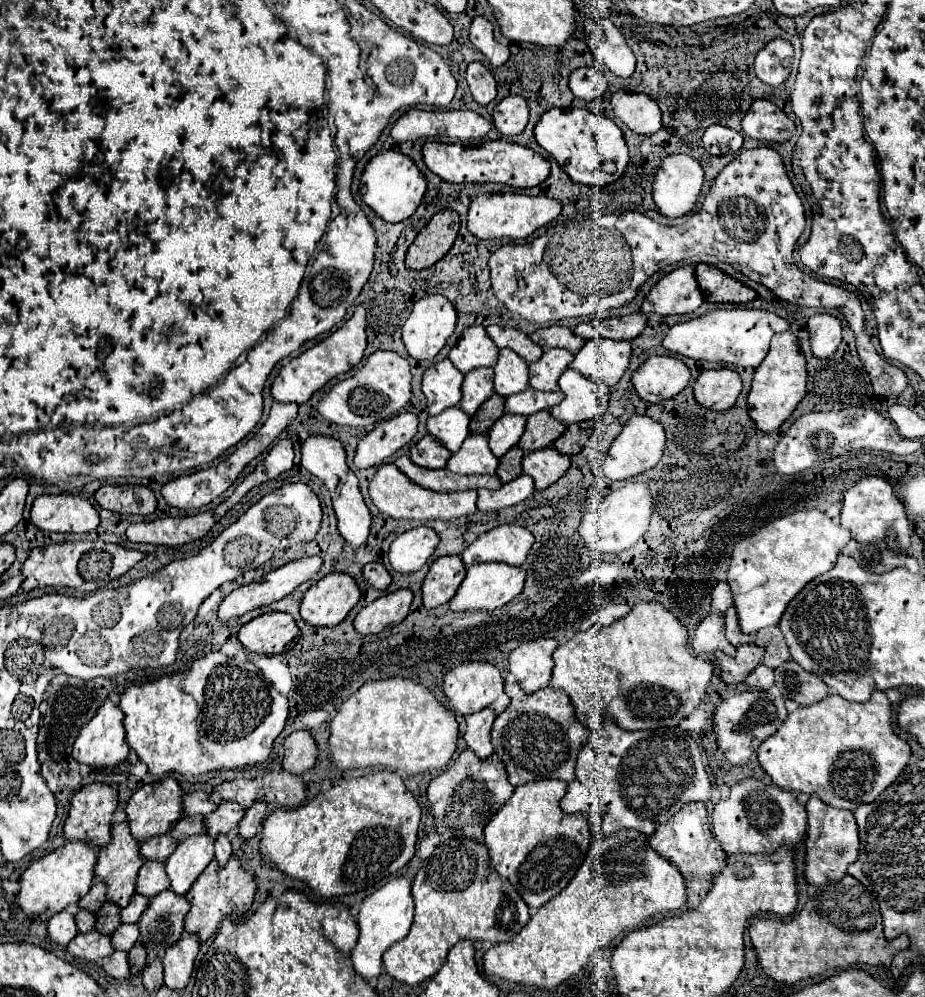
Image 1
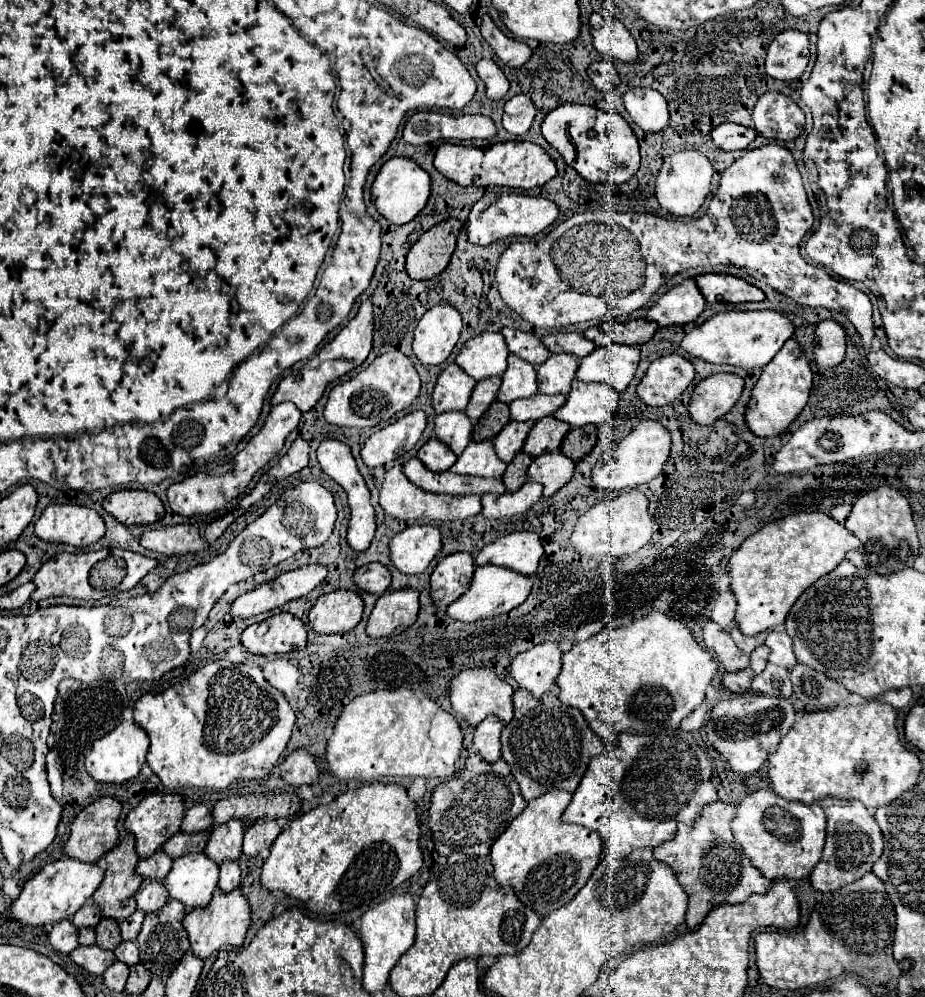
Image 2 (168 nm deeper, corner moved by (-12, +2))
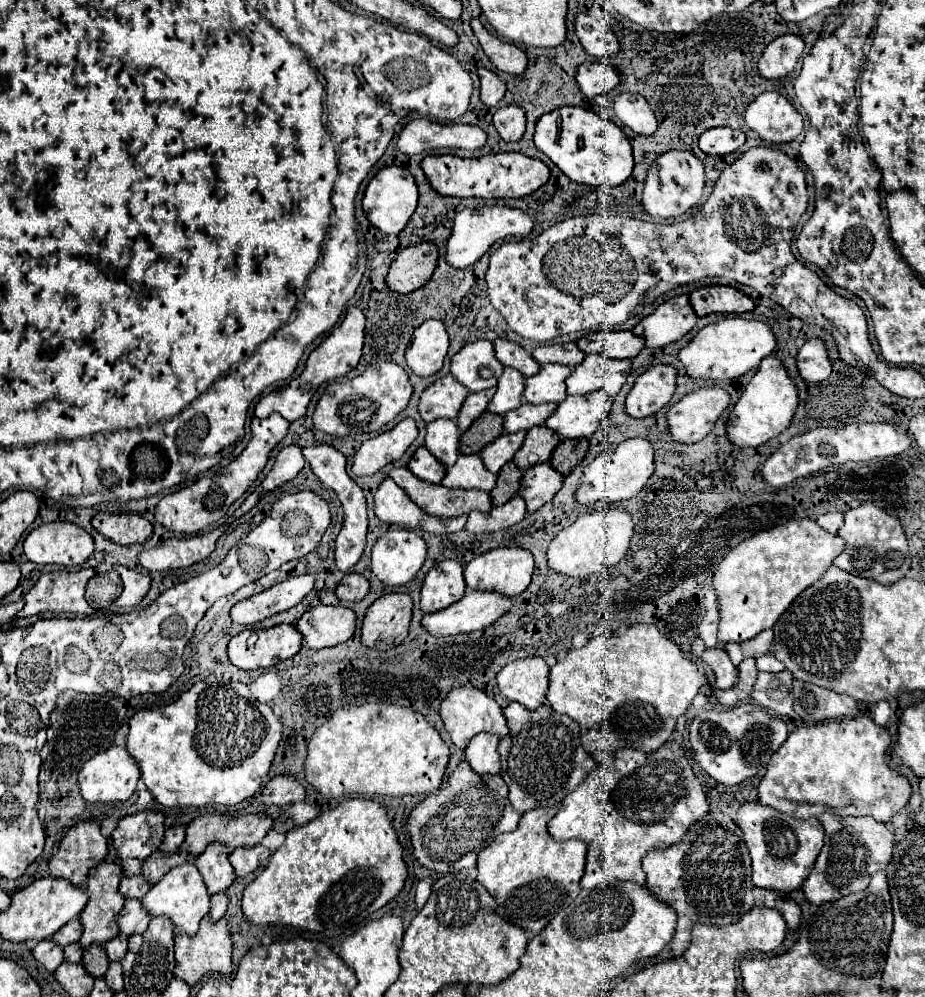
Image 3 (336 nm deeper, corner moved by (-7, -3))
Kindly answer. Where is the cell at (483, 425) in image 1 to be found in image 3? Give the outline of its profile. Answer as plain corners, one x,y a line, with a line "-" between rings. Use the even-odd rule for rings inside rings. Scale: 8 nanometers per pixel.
486,411
470,425
468,431
462,433
458,451
462,455
476,455
486,445
490,445
494,439
498,439
502,433
504,433
502,415
492,415

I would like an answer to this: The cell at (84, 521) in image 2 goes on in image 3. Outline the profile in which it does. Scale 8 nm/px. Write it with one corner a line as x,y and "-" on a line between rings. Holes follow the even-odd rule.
46,523
34,529
24,541
24,555
38,565
76,567
86,563
94,541
74,523

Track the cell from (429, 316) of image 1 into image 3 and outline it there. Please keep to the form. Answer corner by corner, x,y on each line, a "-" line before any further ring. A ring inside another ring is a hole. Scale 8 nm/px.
438,319
424,321
412,335
412,345
406,349
406,365
418,377
430,377
442,369
448,351
448,333

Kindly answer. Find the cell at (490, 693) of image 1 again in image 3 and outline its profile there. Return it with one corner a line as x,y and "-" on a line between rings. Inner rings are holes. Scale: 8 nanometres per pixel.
458,687
458,689
452,689
448,693
448,697
440,705
440,717
444,721
444,729
448,731
452,743
458,749
466,749
466,745
470,743
470,739
474,735
482,733
482,731
494,733
498,737
508,735
506,719
504,719
504,713
502,713
500,705
494,699
490,699
484,691
476,689
476,687

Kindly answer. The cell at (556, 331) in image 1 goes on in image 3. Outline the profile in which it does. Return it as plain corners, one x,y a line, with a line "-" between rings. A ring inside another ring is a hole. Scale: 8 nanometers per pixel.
556,343
556,345
540,345
532,351
532,357
540,363
560,363
566,367
576,367
578,363
582,363
584,353
576,347
576,343

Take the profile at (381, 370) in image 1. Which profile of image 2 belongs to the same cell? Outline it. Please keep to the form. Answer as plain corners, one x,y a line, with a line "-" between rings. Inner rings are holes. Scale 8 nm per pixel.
397,350
381,354
355,378
333,386
325,406
325,420
335,426
357,426
357,428
381,426
389,422
397,412
409,408
419,396
419,388
421,378
413,362
405,354

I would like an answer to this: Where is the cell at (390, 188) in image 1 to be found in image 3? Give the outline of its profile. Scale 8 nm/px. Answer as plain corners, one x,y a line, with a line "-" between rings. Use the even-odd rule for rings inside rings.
402,167
380,169
376,173
376,177
368,183
364,199
362,199
362,207
364,207
364,213
366,213
368,221
386,235
400,233
406,227
410,215
416,209
416,203
418,203
418,189
416,189
414,177

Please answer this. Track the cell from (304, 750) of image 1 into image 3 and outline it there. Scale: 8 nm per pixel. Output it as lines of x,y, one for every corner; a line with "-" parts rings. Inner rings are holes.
280,775
280,777
272,777
266,787
260,793
260,801
264,805
292,805
296,801
302,801
306,797
304,787
288,775

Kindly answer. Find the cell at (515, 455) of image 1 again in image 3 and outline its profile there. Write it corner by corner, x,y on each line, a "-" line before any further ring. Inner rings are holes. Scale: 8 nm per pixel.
512,461
506,463
498,473
496,487
490,491
492,503
502,505
502,503
510,501
514,497
514,493
518,491
518,487
520,487
520,479
522,479
522,471

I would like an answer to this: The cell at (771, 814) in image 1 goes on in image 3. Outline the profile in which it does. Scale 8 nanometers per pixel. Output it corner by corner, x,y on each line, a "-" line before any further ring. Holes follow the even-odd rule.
744,803
738,811
736,825
744,831
744,841
752,859
752,883
756,887
792,893
802,887
814,861
824,845
824,827
812,819
794,819
760,803

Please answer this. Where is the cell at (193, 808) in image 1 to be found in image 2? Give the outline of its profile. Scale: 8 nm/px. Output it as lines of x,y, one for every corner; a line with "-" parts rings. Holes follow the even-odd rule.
195,804
187,810
181,830
183,832
201,832
201,830
211,830
211,826
213,826
211,808
207,804

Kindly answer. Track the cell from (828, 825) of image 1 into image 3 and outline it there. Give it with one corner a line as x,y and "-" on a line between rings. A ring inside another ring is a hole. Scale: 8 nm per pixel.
822,813
818,819
826,831
824,847
816,859
812,873
802,885
806,899
814,905
832,903
850,893
864,891
868,887
868,877
888,865
894,849
894,835
890,833
890,829
880,821
874,821
872,817
840,819
832,813

